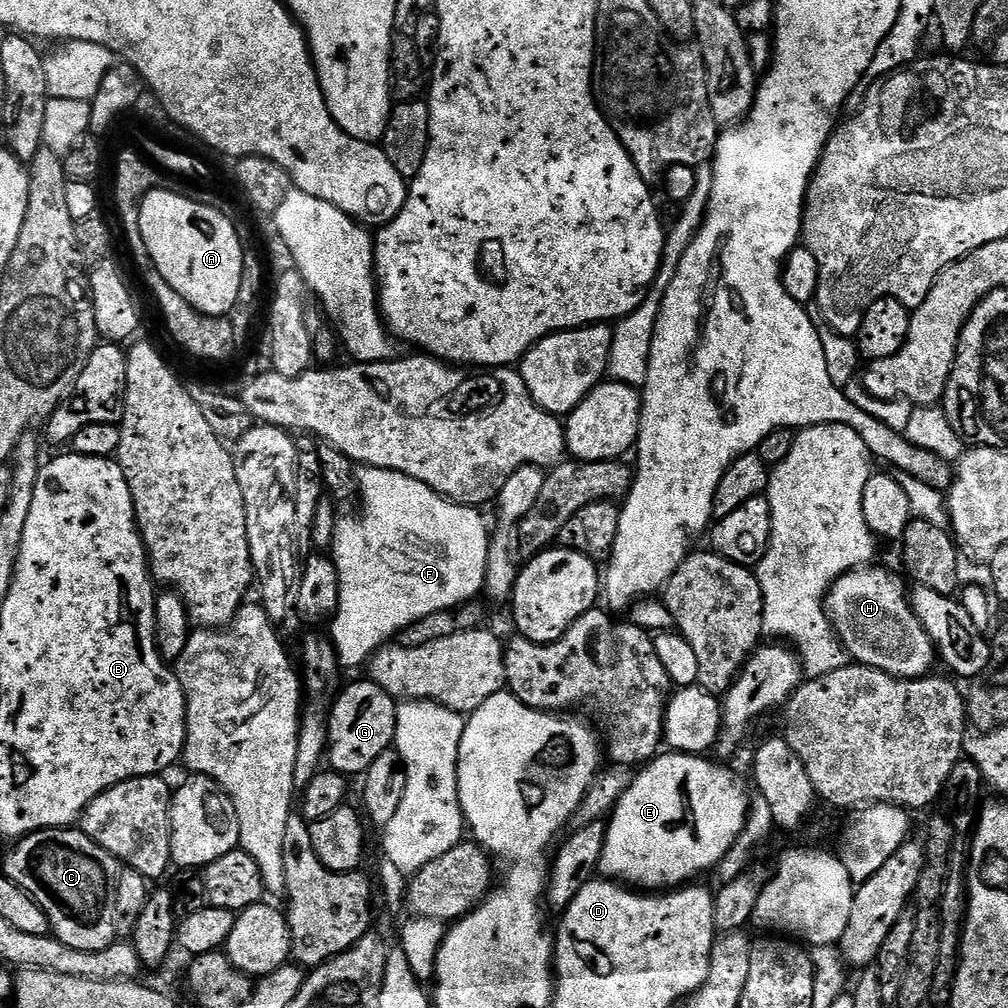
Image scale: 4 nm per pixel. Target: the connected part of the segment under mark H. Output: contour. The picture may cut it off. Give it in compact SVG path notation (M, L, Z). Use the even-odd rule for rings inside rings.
M865 566L848 572L828 589L828 620L857 664L877 668L898 680L919 680L933 671L936 648L922 622L914 614L905 581L877 566Z

